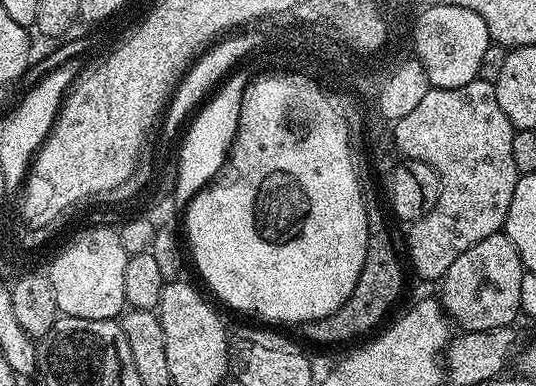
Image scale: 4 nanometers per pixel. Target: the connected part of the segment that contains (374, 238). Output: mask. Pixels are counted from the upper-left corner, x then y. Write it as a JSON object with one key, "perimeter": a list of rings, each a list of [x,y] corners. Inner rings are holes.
{"perimeter":[[[368,188],[368,198],[364,203],[368,217],[368,247],[362,268],[364,278],[358,276],[354,284],[354,292],[350,292],[346,301],[330,316],[313,322],[305,322],[302,326],[305,336],[320,346],[336,346],[339,342],[348,342],[351,338],[374,329],[387,316],[388,309],[399,300],[400,293],[404,290],[405,263],[402,261],[401,251],[399,254],[392,247],[392,234],[388,231],[387,220],[384,219],[385,207],[382,205],[381,195],[375,189]],[[380,202],[382,207],[380,207]],[[400,258],[402,263],[400,263]]]}

